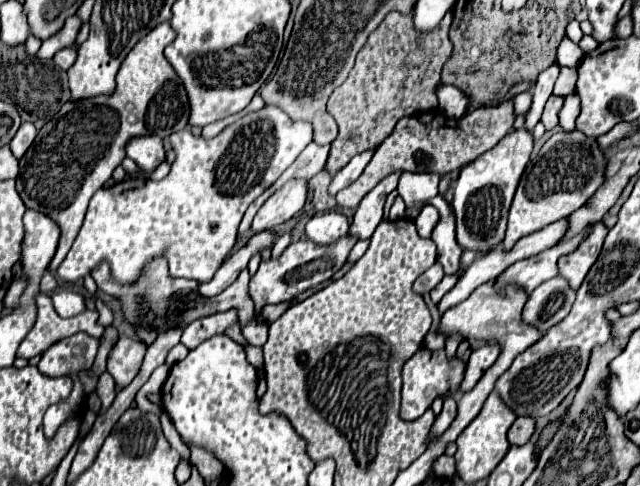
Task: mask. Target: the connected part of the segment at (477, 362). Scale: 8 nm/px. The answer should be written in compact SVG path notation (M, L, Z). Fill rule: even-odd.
M494 344L494 346L482 346L482 348L474 350L470 360L468 360L468 364L466 364L464 380L460 382L458 392L462 392L462 394L470 392L476 386L476 382L480 380L480 376L484 374L484 370L494 364L494 360L498 358L498 352L500 352L498 344Z

